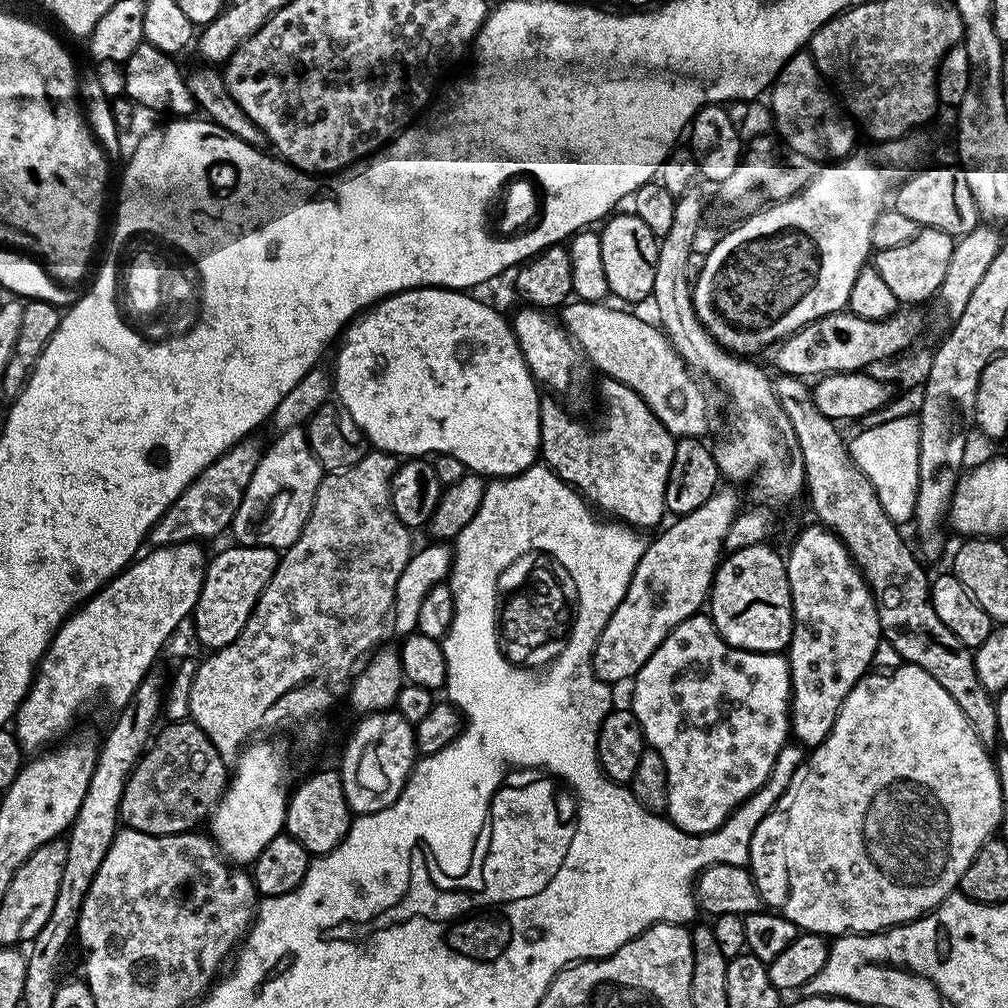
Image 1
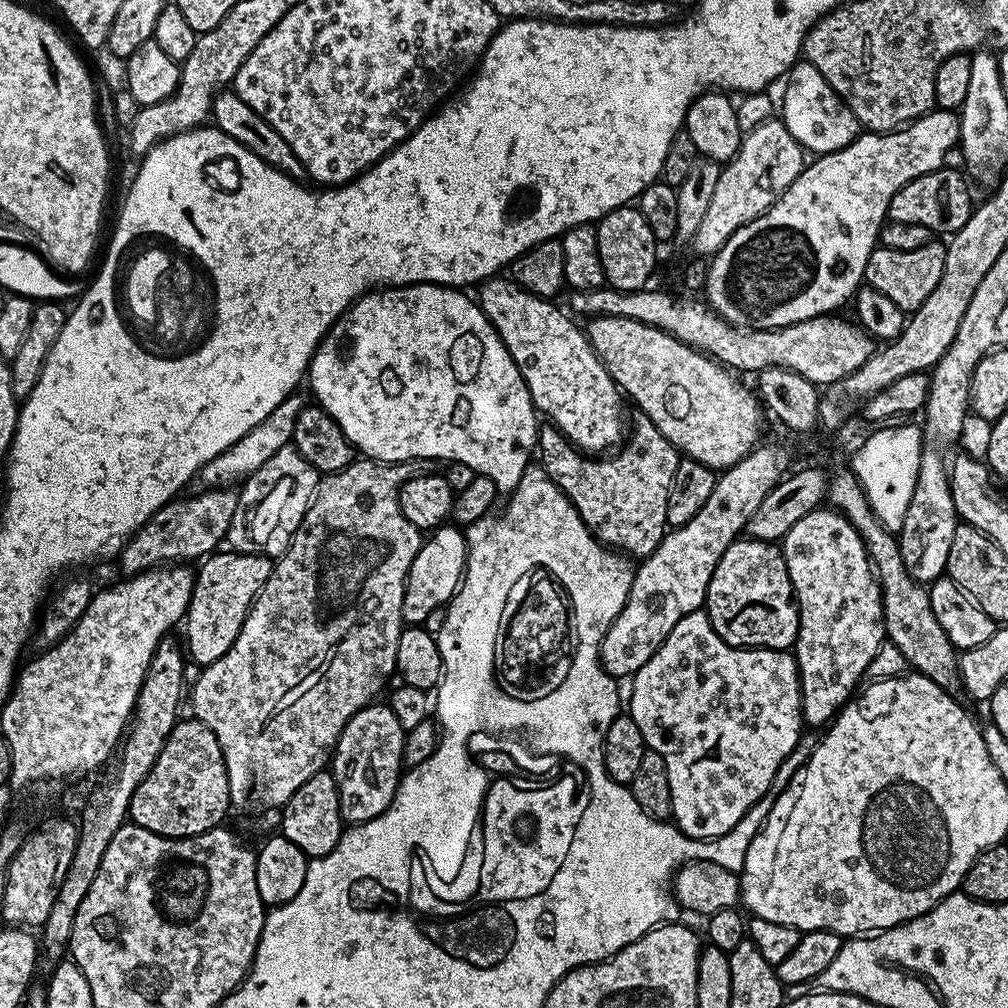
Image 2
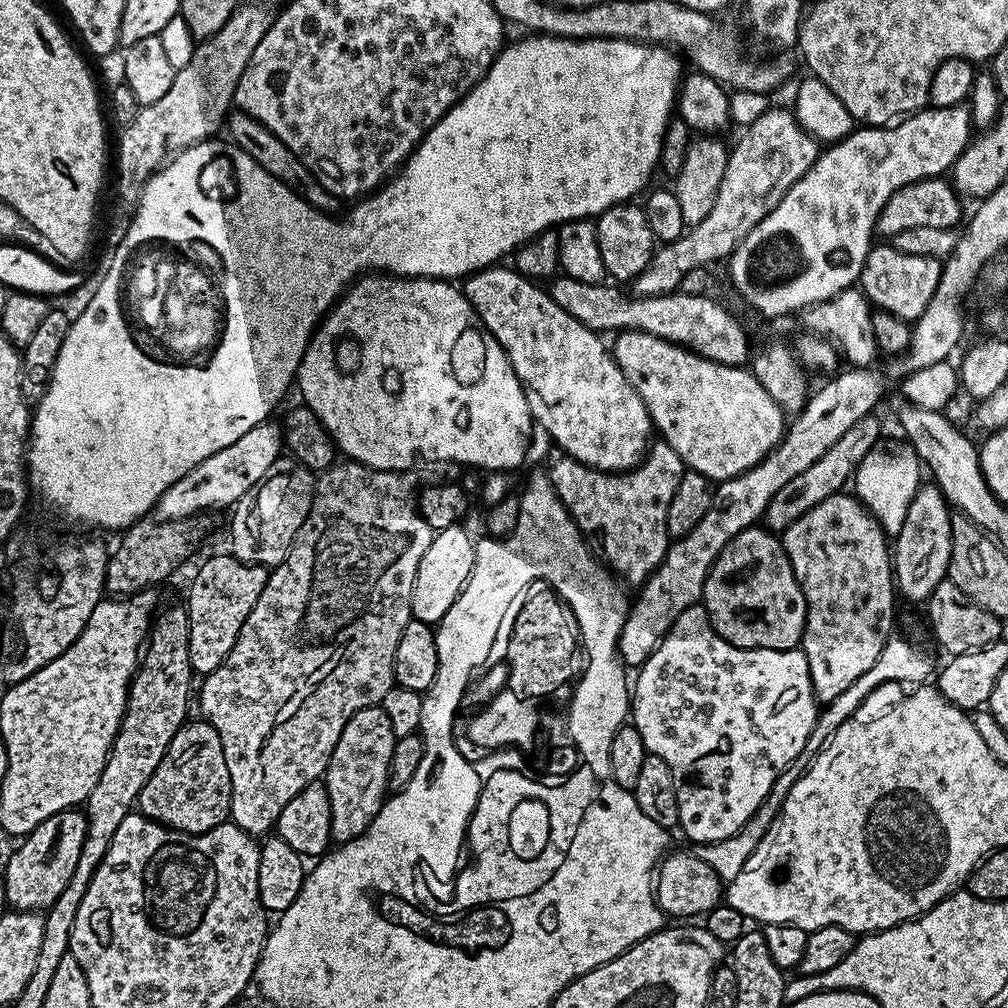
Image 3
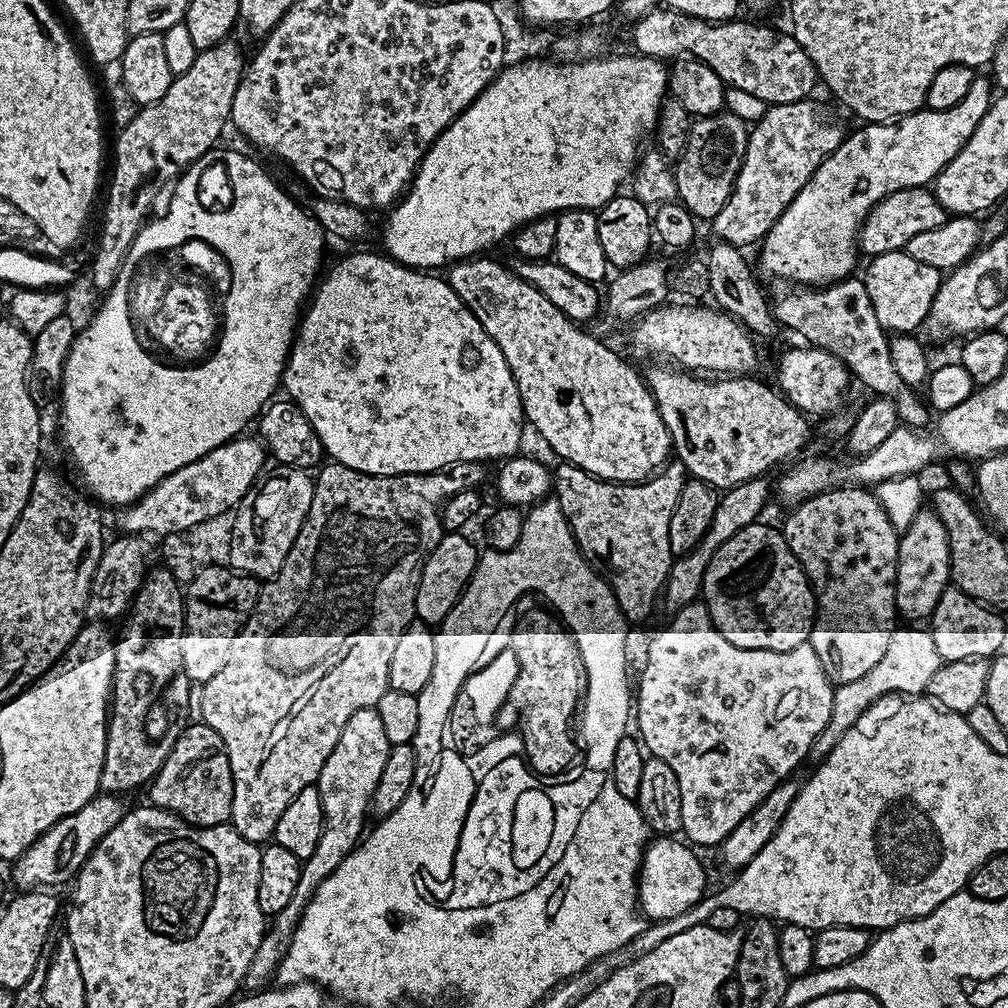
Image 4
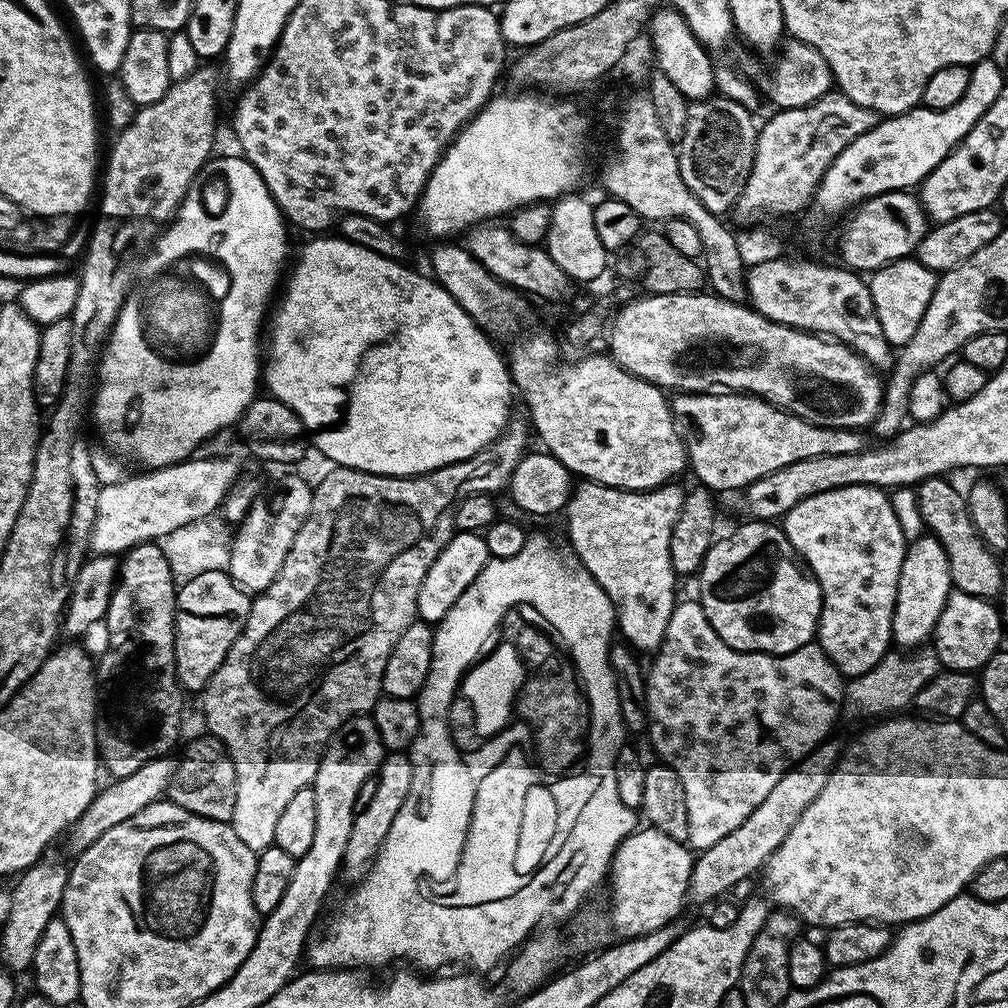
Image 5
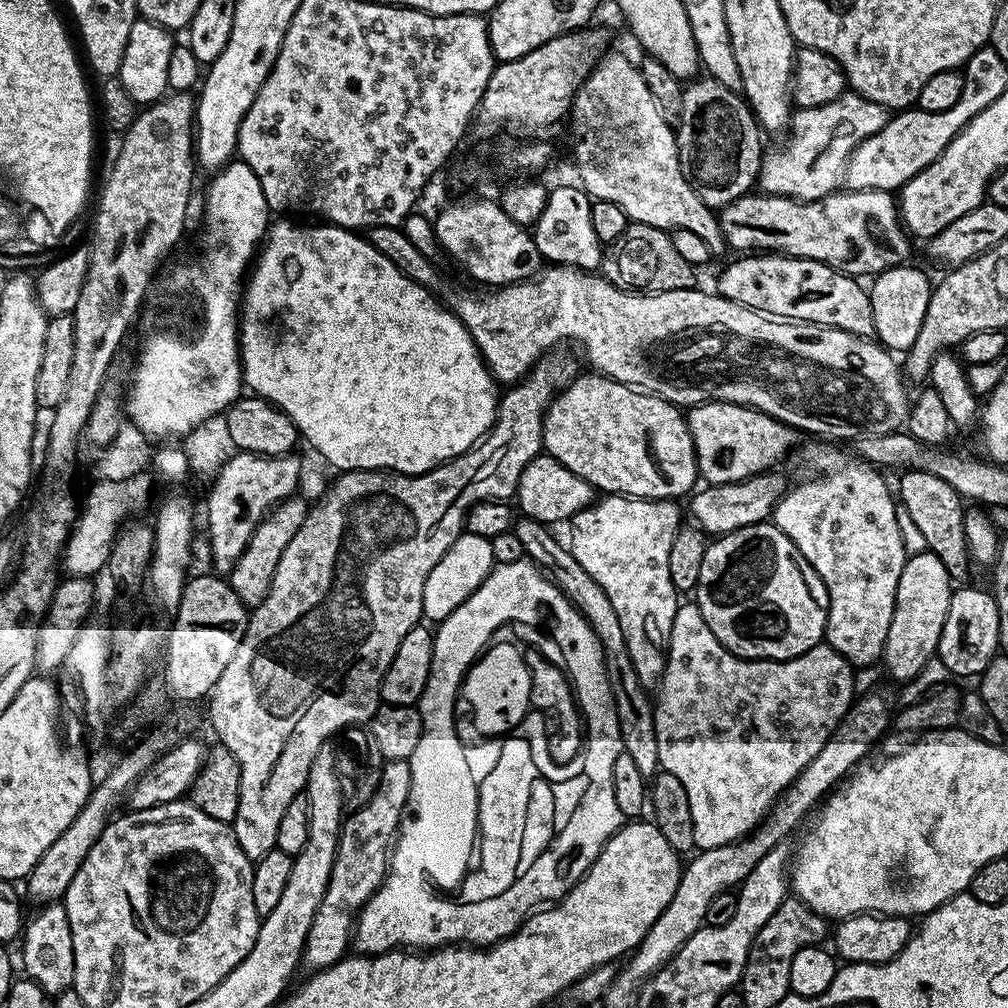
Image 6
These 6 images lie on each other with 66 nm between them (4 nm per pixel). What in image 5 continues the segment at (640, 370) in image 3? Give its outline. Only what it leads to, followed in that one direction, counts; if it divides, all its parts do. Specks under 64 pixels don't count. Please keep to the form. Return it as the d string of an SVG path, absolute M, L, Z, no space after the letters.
M717 390L681 392L670 400L672 416L684 438L690 472L713 493L743 490L766 474L806 458L858 454L869 447L863 431L854 428L820 428L792 412L775 408L760 396Z

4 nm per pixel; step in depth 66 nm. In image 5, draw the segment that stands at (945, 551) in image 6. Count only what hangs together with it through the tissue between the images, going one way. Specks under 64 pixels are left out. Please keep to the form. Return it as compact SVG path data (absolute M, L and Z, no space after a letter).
M931 476L928 480L922 480L915 485L914 491L925 529L936 537L942 550L946 550L953 589L980 596L983 600L999 597L1006 572L1005 569L1000 569L1000 564L996 561L999 560L997 553L987 548L980 539L970 518L965 493L959 492L944 476Z

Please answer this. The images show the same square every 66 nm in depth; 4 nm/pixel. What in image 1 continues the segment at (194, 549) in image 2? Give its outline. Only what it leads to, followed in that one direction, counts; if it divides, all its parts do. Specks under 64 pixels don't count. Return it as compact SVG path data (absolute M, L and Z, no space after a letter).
M256 438L239 440L233 448L228 448L217 460L210 462L210 466L206 466L199 476L193 478L182 494L178 494L176 501L152 527L150 540L155 547L205 542L231 529L234 514L246 494L246 486L250 486L250 478L254 478L256 463L262 455L262 444L252 439Z

